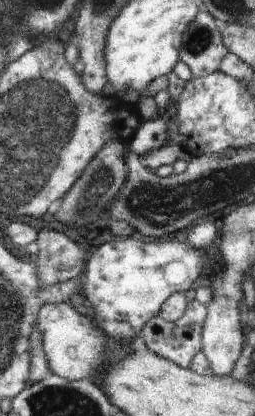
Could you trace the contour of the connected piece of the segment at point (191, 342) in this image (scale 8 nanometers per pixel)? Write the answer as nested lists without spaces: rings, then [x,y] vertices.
[[[199,300],[189,301],[185,308],[185,313],[175,322],[167,322],[161,316],[152,317],[141,330],[140,336],[143,338],[147,348],[155,352],[157,356],[175,362],[181,368],[189,368],[191,360],[202,351],[203,322],[207,318],[207,306],[201,304]]]

